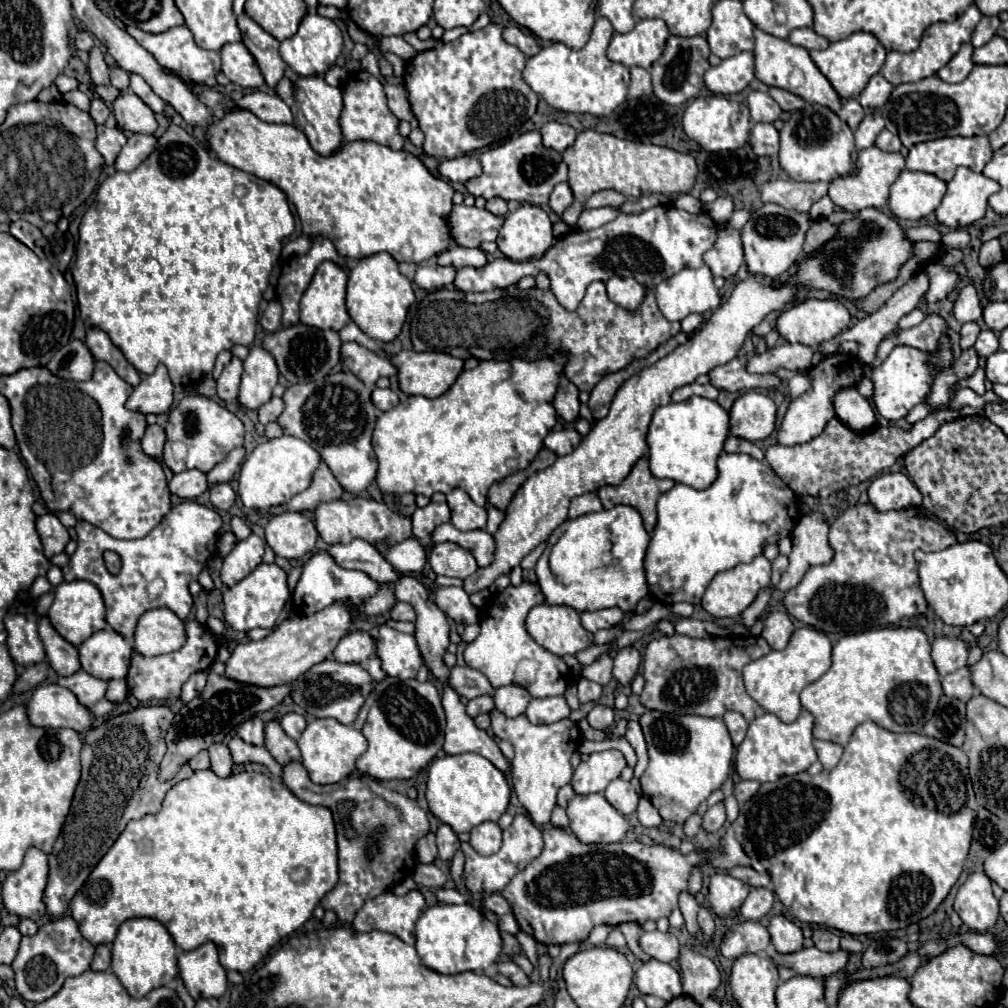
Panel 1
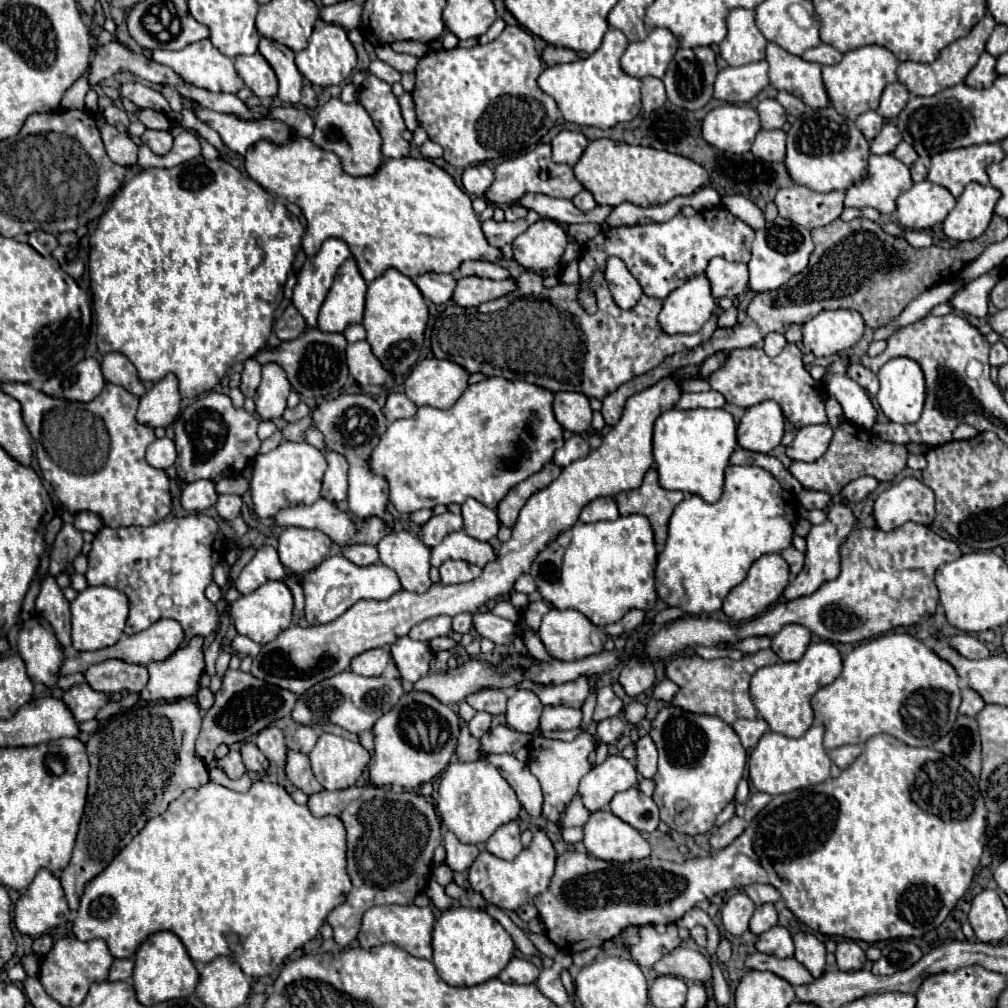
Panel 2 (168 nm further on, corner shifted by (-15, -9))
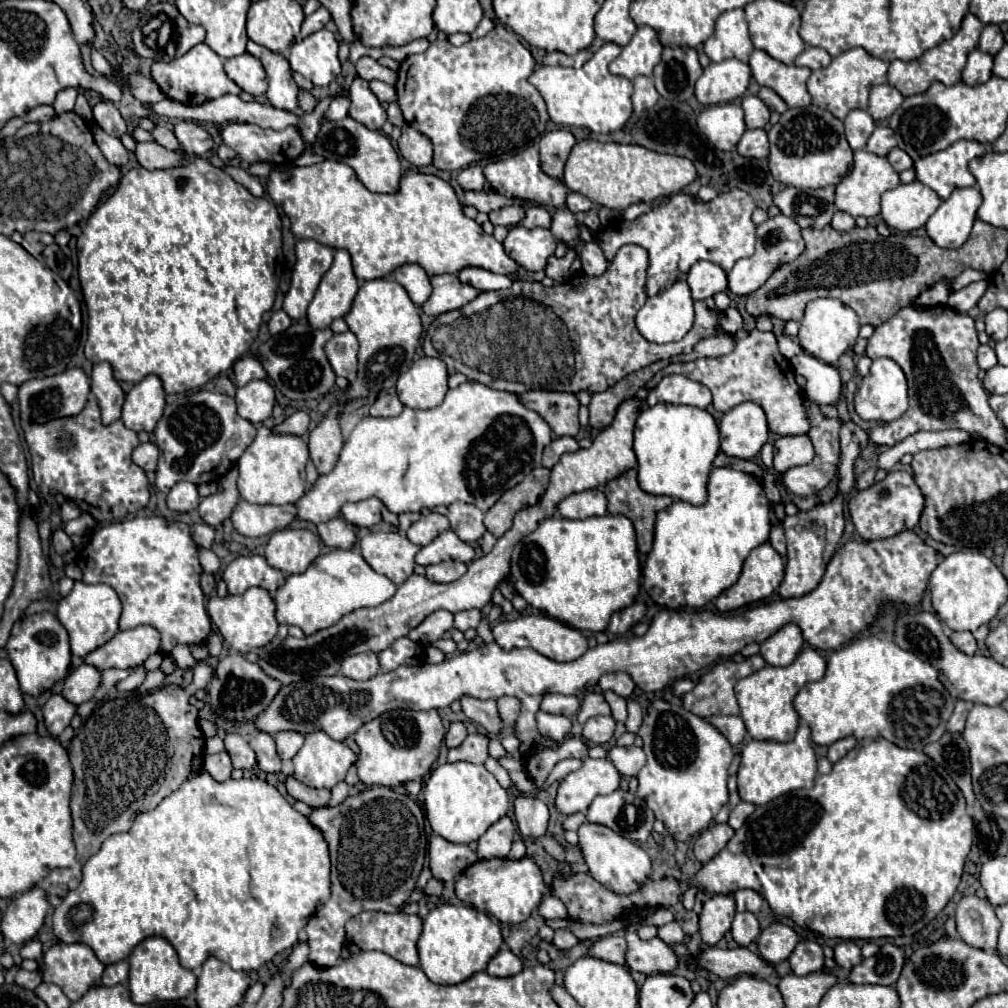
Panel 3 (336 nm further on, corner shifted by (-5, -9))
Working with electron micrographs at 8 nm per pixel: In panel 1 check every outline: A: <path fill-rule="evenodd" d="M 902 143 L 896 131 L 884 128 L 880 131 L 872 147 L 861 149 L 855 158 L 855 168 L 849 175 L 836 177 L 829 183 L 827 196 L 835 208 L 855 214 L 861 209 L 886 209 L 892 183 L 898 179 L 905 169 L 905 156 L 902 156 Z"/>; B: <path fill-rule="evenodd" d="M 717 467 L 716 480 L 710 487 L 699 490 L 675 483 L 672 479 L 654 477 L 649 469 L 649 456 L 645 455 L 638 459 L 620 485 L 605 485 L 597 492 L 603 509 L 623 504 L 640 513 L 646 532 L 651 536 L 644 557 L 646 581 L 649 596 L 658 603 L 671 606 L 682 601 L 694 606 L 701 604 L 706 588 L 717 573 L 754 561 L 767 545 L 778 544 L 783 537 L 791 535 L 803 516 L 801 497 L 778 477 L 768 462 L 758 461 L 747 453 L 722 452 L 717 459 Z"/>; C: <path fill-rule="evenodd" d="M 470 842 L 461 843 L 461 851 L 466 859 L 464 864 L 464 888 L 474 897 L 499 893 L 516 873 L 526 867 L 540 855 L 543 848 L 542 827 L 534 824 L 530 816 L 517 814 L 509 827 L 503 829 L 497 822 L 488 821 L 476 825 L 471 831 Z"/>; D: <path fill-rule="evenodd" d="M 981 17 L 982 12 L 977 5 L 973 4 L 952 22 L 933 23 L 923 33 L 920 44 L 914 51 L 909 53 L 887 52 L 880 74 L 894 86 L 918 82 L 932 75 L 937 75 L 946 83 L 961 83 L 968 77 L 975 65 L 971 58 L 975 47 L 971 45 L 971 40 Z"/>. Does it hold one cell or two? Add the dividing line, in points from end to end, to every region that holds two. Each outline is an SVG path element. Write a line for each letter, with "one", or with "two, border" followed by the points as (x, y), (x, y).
A: two, border (875, 143), (883, 150), (898, 152)
B: two, border (675, 483), (656, 501), (656, 524), (651, 535)
C: two, border (503, 830), (501, 844), (492, 854), (484, 855), (477, 852), (469, 842)
D: two, border (970, 42), (964, 42), (936, 74)

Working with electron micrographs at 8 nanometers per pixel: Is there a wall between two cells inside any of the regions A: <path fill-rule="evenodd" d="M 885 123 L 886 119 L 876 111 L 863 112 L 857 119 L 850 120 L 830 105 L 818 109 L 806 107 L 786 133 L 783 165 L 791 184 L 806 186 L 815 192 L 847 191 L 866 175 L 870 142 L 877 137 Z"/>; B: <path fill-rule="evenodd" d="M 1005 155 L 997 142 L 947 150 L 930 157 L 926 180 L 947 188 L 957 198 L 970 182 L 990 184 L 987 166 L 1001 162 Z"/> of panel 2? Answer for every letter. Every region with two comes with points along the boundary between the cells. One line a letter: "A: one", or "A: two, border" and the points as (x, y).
A: two, border (854, 120), (857, 128), (869, 143)
B: one

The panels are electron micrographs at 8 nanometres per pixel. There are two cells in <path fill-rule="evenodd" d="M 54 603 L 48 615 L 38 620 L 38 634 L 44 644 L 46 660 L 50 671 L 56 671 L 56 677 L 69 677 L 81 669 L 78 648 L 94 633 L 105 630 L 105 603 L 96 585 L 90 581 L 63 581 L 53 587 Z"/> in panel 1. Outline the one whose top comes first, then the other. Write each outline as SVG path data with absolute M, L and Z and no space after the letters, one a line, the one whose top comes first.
M83 580L63 581L53 587L53 592L54 603L49 608L46 618L49 619L52 628L66 641L79 648L94 633L105 630L105 603L96 585Z
M46 617L38 620L38 624L38 634L44 644L50 671L56 671L56 677L69 677L79 671L81 663L78 648L58 634Z

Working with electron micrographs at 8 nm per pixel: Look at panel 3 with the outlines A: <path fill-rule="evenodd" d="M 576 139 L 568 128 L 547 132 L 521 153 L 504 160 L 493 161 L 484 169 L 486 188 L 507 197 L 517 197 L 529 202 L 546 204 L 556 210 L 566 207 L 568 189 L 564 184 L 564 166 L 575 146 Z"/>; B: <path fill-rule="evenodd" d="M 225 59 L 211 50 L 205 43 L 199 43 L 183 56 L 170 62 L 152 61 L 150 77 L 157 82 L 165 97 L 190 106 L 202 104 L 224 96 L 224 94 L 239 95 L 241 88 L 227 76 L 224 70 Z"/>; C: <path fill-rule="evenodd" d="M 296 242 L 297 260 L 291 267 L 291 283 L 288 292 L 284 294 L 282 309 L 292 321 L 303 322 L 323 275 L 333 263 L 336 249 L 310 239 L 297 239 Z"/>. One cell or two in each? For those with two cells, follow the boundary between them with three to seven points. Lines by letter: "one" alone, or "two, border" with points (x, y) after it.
A: two, border (536, 144), (539, 151), (540, 167), (552, 177), (561, 179)
B: one
C: one

